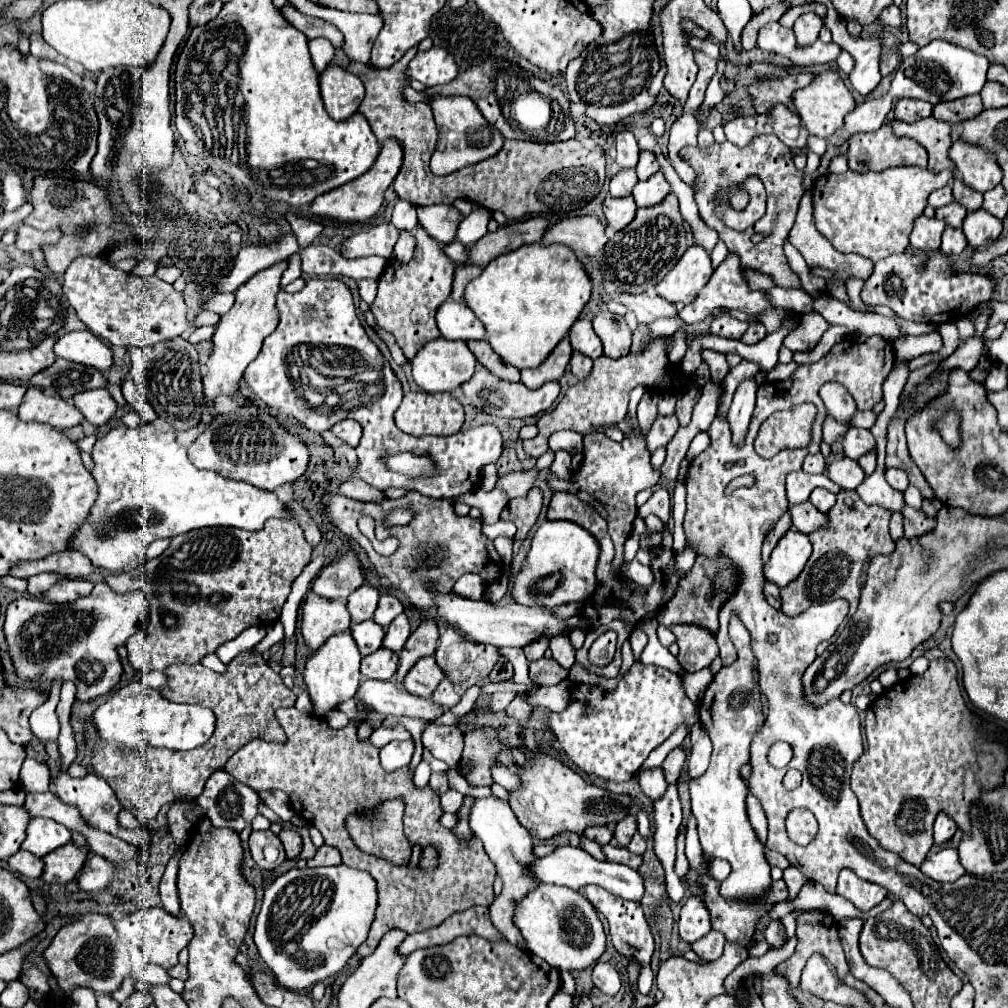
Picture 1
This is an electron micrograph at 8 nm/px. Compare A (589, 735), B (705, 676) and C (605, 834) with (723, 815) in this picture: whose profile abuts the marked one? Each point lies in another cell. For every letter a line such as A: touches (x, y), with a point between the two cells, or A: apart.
A: touches (698, 714)
B: touches (705, 690)
C: apart

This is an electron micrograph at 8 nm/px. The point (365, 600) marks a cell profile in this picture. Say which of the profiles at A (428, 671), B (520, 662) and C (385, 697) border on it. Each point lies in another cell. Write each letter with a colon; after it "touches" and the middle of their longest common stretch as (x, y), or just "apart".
A: apart
B: apart
C: apart

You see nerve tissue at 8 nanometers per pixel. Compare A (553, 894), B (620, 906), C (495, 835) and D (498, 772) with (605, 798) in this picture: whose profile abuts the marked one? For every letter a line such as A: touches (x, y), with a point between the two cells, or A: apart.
A: apart
B: apart
C: touches (517, 819)
D: touches (518, 780)

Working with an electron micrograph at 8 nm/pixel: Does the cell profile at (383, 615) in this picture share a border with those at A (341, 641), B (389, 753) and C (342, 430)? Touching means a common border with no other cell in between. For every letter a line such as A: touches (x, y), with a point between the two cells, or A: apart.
A: apart
B: apart
C: apart

